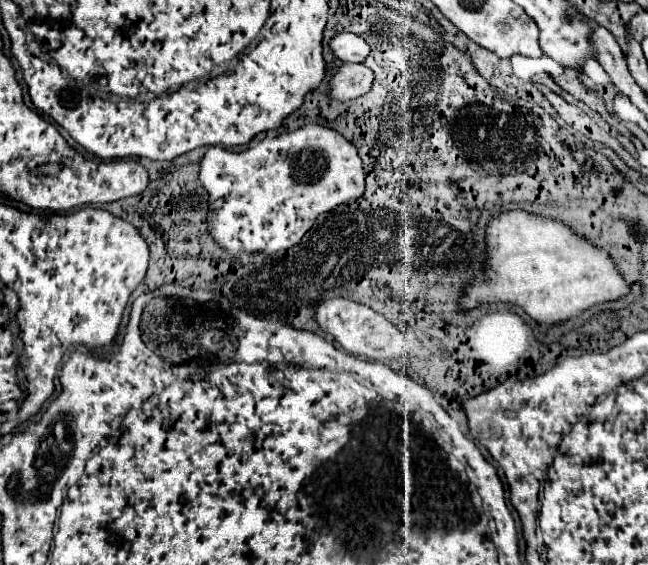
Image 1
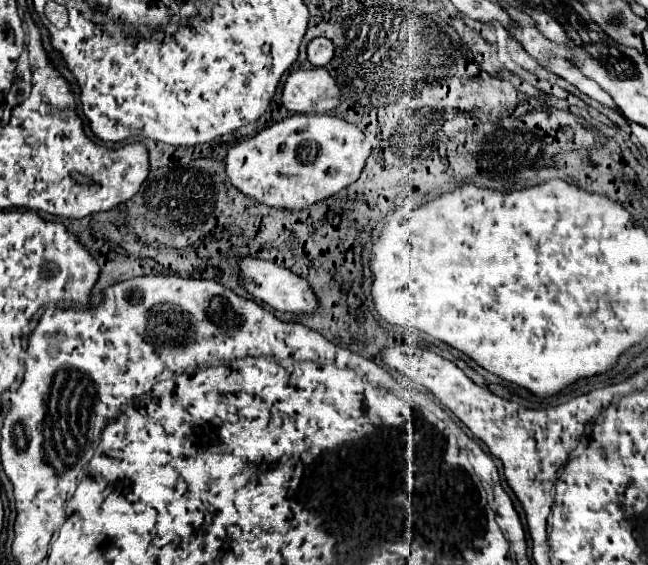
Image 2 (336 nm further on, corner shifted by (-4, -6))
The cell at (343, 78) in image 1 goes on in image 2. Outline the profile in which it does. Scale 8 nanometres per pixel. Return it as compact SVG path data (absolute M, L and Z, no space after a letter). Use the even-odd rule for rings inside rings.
M325 69L295 71L283 85L281 103L297 113L325 113L339 105L339 87Z

